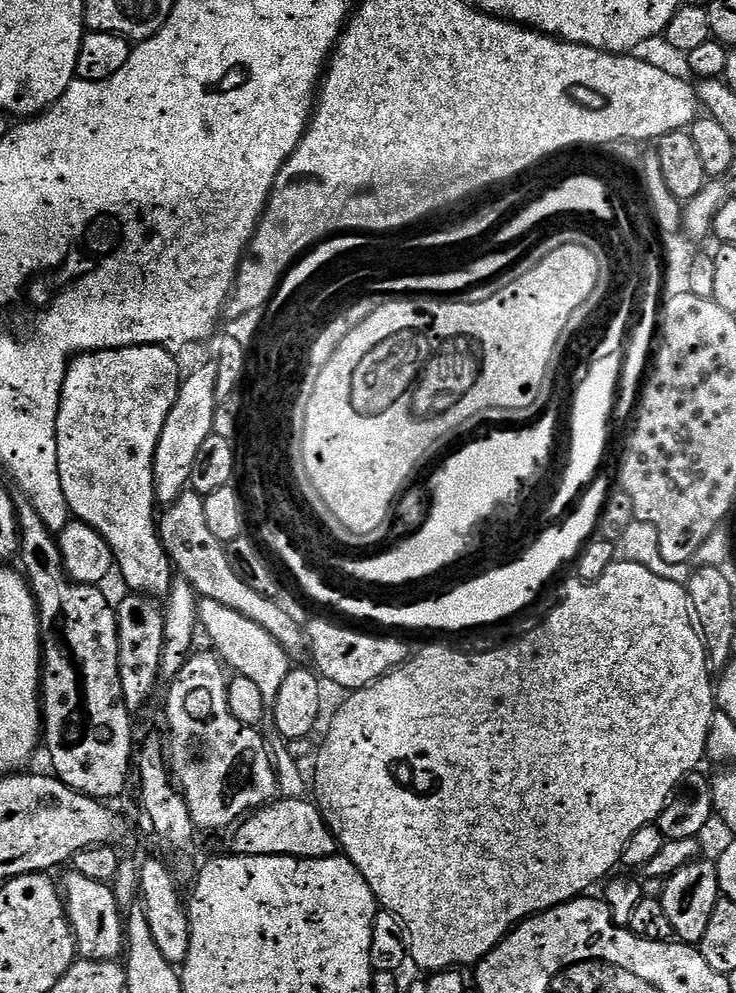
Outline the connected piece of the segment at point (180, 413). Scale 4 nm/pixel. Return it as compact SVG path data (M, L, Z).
M215 363L200 364L192 373L185 375L180 382L180 393L174 402L174 410L170 410L170 418L166 418L166 426L162 426L160 441L154 454L154 474L156 475L156 498L161 505L173 504L189 487L188 479L194 470L198 450L206 438L213 436L214 416L217 406L216 391L218 390L218 370Z

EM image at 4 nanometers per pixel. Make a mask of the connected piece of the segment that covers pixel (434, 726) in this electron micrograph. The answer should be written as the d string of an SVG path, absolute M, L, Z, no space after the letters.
M617 559L604 571L602 578L597 580L586 581L572 578L568 584L568 597L533 632L526 633L521 640L516 640L513 644L506 645L505 648L496 648L493 652L455 652L452 648L424 648L415 656L416 653L400 667L385 674L381 680L376 680L370 686L357 688L351 694L345 695L348 697L341 704L339 701L334 714L334 722L330 722L330 730L322 737L321 744L324 745L321 746L320 753L316 756L316 784L314 780L316 796L314 795L314 800L320 813L324 815L329 830L336 835L339 851L347 856L348 861L362 874L362 878L366 878L366 886L370 886L377 905L383 911L397 916L404 924L404 932L408 935L411 963L413 965L416 963L424 971L424 974L431 974L460 970L465 967L463 964L469 964L469 966L479 964L480 959L486 954L490 954L490 950L494 950L494 946L502 943L505 936L523 920L527 920L530 916L537 916L539 912L545 912L559 904L565 904L567 900L583 897L587 893L584 892L587 888L594 887L596 883L599 885L613 871L611 868L620 864L620 855L622 850L626 850L626 842L630 842L630 838L634 838L634 834L637 830L642 830L642 826L659 821L662 810L668 805L668 801L673 799L674 793L685 783L686 778L695 773L692 771L699 766L700 759L702 761L705 759L708 751L706 738L712 716L718 710L718 705L714 695L714 676L708 666L708 651L704 648L704 637L701 636L699 627L694 623L687 587L673 580L662 578L651 572L646 566L638 566L629 560Z

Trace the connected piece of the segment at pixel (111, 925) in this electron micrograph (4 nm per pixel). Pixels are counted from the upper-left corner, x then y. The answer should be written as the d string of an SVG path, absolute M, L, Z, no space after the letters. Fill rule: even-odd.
M74 871L67 873L64 884L62 880L62 895L64 898L64 911L68 913L68 921L72 923L72 933L76 936L76 951L86 960L116 960L125 951L124 939L125 917L122 909L116 901L116 894L112 884L94 882L91 878L85 878L83 874Z

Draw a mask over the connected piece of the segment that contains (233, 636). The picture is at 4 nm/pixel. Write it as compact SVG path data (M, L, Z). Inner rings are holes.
M201 599L199 601L199 623L202 630L213 640L215 651L222 654L222 659L229 669L237 676L250 678L254 686L258 686L262 693L262 702L265 709L272 709L276 701L278 689L282 682L286 682L286 674L291 672L294 664L286 650L274 642L274 638L258 626L258 622L252 622L238 610L228 610L226 606L218 606L218 602Z

